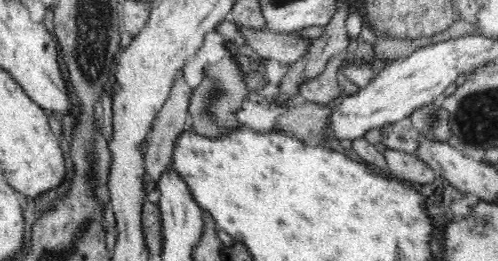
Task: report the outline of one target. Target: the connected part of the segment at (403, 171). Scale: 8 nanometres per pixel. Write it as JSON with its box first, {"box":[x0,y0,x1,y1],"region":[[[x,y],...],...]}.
{"box":[383,148,435,184],"region":[[[387,148],[383,155],[387,163],[386,169],[390,169],[397,177],[419,184],[427,184],[435,180],[434,170],[411,150],[395,151]]]}

